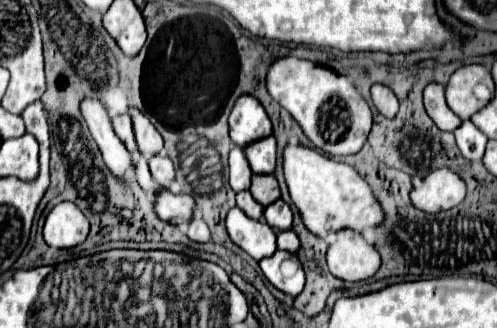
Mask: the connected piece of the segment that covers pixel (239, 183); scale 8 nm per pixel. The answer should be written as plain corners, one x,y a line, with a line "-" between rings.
232,145
230,155
228,155
228,183
230,183
230,187
236,193
244,191
250,187
250,177
252,177
252,171
250,171
248,161
244,159
242,147

